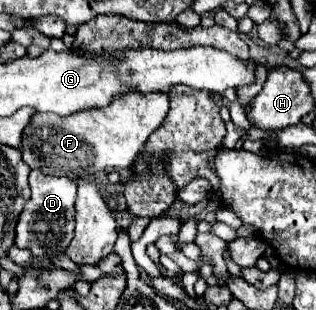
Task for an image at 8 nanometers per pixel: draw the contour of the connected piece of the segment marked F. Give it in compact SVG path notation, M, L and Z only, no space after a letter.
M163 92L129 94L129 98L117 98L113 106L105 110L81 110L69 116L35 112L21 136L21 154L31 168L39 168L51 176L67 176L71 180L93 176L97 172L115 168L129 168L143 144L153 134L169 110L169 98Z

